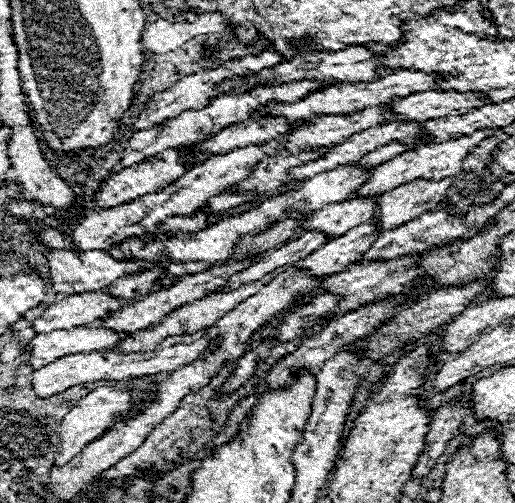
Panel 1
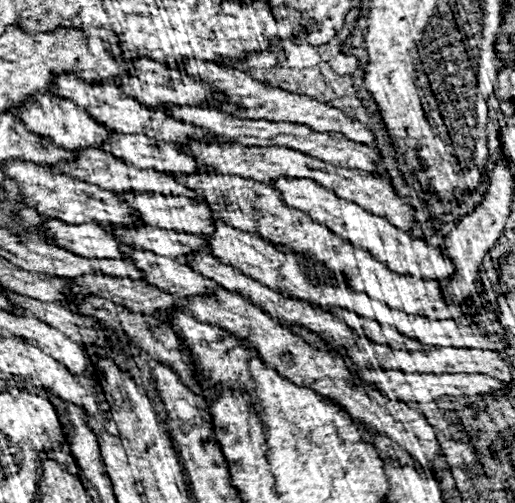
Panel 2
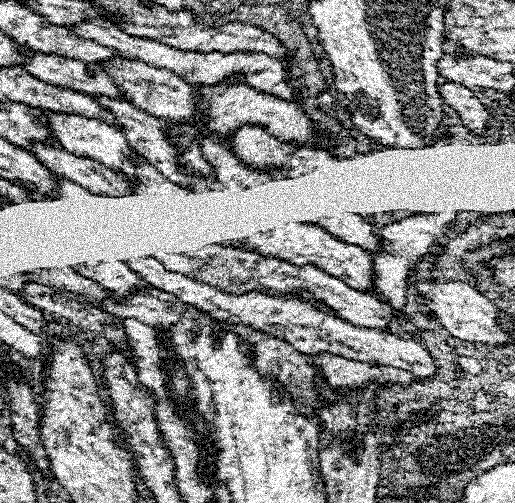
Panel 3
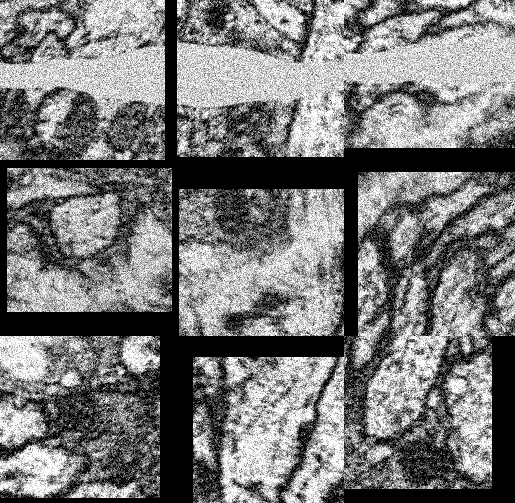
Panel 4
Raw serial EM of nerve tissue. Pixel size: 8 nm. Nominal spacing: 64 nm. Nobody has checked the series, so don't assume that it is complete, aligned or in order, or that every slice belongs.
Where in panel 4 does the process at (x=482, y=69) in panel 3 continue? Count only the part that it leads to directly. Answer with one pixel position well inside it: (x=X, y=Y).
(x=34, y=25)

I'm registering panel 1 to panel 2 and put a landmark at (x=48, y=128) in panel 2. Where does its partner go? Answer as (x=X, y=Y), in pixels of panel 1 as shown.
(x=473, y=101)

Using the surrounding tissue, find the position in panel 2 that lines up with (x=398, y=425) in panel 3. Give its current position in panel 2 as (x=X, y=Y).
(x=464, y=422)

